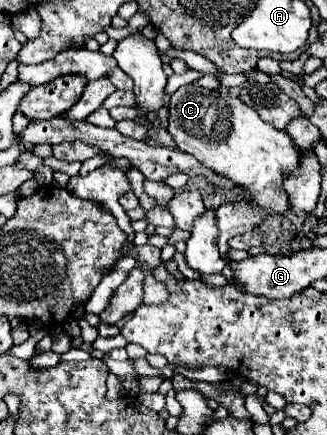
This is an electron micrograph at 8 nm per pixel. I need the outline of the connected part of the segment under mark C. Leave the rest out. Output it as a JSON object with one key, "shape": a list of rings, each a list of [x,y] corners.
{"shape":[[[189,84],[189,86],[179,88],[171,96],[167,106],[169,106],[169,126],[167,126],[167,130],[173,136],[177,148],[191,154],[191,156],[195,156],[201,164],[205,164],[207,168],[219,172],[223,178],[231,180],[235,186],[245,190],[245,196],[247,196],[245,200],[223,204],[215,212],[217,228],[219,228],[217,246],[219,246],[219,252],[221,252],[223,260],[231,262],[229,256],[227,256],[229,238],[239,236],[239,234],[249,232],[249,230],[255,230],[255,226],[261,224],[267,214],[283,214],[289,208],[287,194],[285,194],[285,190],[281,186],[281,180],[283,180],[281,170],[291,170],[293,172],[299,166],[299,160],[301,160],[299,148],[293,144],[293,140],[289,138],[287,132],[275,130],[271,124],[263,122],[257,116],[257,112],[251,110],[245,102],[241,102],[237,96],[231,96],[227,92],[221,92],[221,90],[207,90],[207,88]]]}

